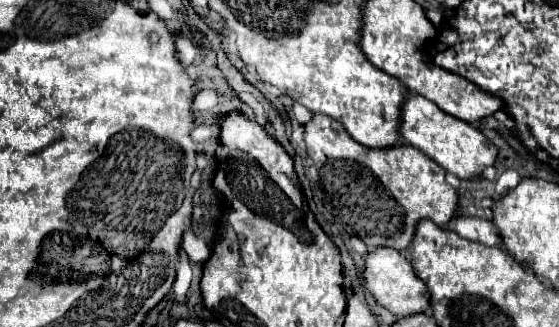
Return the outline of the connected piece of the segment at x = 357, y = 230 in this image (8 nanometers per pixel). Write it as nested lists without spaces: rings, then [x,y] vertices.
[[[315,115],[311,123],[305,125],[305,145],[319,171],[321,209],[317,209],[315,215],[323,227],[325,223],[335,223],[343,227],[343,233],[359,237],[361,241],[403,251],[409,247],[407,243],[413,241],[417,223],[421,219],[431,219],[435,225],[447,227],[447,223],[457,215],[457,191],[447,185],[447,171],[407,143],[389,149],[369,149],[353,141],[339,121],[327,115]]]

